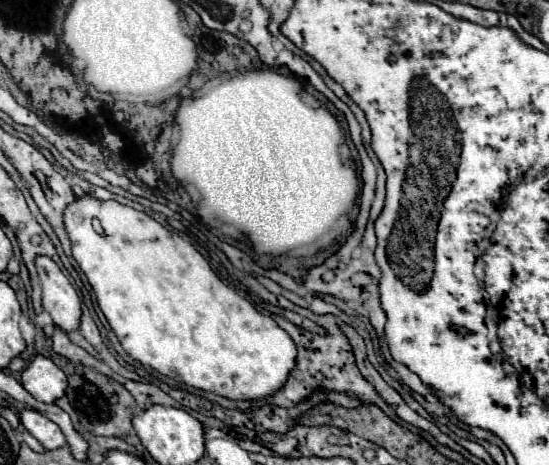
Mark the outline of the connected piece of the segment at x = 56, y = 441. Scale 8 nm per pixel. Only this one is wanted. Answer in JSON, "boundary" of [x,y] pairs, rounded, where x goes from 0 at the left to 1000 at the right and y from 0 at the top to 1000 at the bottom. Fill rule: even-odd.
{"boundary":[[[46,880],[35,888],[35,901],[38,901],[38,914],[82,961],[82,966],[107,966],[118,957],[118,935],[111,931],[111,923],[93,905],[86,901],[82,892],[67,888],[67,884],[56,884],[56,880]]]}

